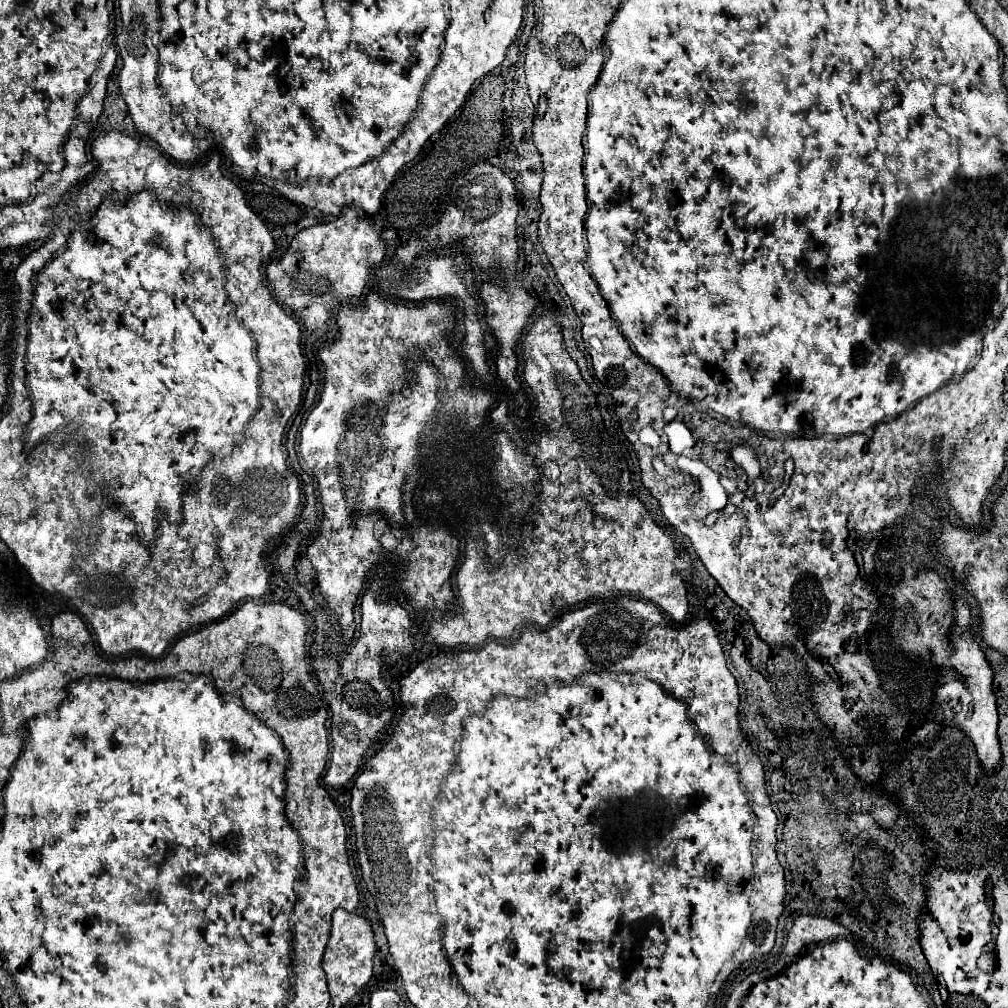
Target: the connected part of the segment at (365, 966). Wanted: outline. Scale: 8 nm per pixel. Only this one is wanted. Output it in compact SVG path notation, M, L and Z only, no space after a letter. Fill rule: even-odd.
M343 908L333 912L333 928L321 964L327 976L363 976L363 986L365 986L373 974L375 950L377 948L373 940L373 930L363 916L349 914Z

